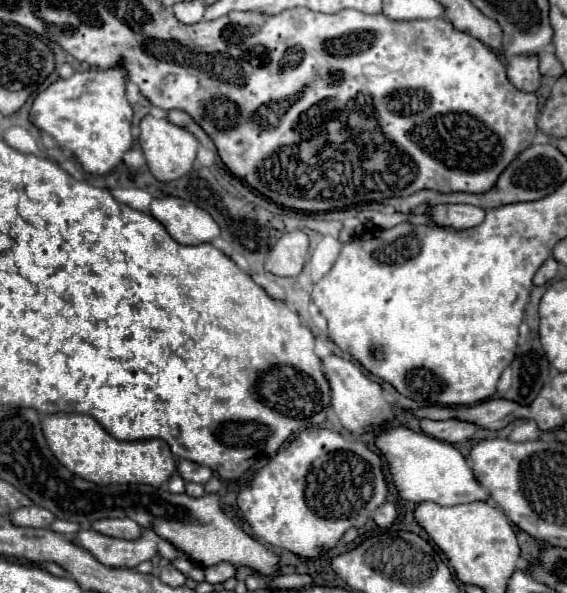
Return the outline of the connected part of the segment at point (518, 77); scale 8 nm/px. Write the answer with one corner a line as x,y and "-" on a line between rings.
512,56
508,60
508,80
520,92
536,92
540,88
538,56

